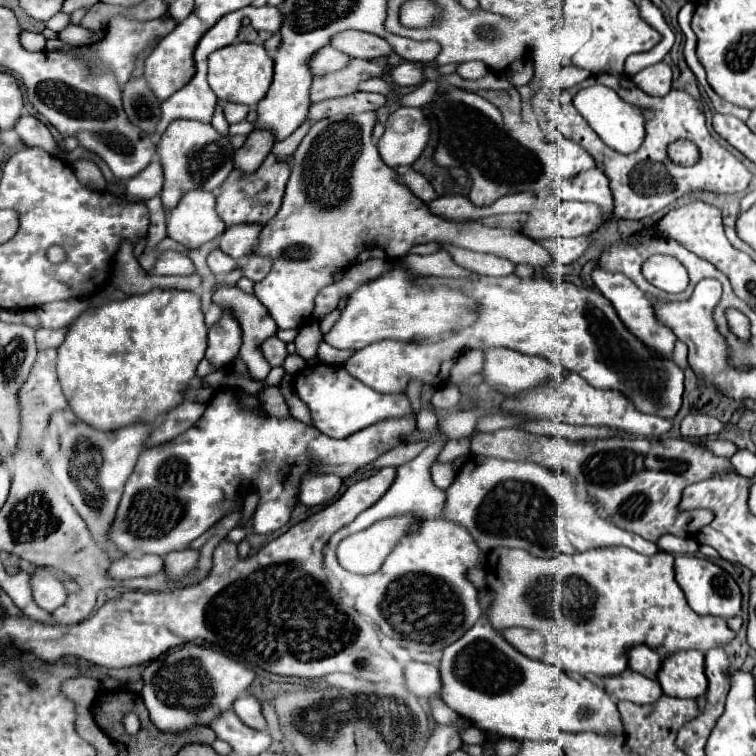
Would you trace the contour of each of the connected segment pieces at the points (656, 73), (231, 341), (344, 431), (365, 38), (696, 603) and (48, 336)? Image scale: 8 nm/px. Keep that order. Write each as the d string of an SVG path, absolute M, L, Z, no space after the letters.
M664 61L650 65L634 75L634 83L648 95L666 95L672 89L672 69Z
M224 311L222 319L208 329L206 359L214 369L226 369L238 357L240 343L242 343L240 327L236 319Z
M318 363L314 367L306 367L304 371L300 371L294 377L294 391L308 405L314 419L314 427L332 439L344 439L378 421L390 417L406 417L412 413L406 395L378 393L360 383L356 377L352 377L344 367L326 363Z
M342 31L332 39L332 47L340 49L342 53L348 53L356 59L380 59L392 55L392 47L388 41L384 41L378 35L372 33L360 33L360 31Z
M676 555L674 569L676 569L676 581L682 587L690 607L696 613L716 615L716 617L724 617L724 619L740 613L740 605L742 605L740 587L736 585L736 581L724 569L720 569L718 565L714 565L708 559L694 557L694 555Z
M36 329L36 347L38 351L48 347L58 347L64 341L66 329Z

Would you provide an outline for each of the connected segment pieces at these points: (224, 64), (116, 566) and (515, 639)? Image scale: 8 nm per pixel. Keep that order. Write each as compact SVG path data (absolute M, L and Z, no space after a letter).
M232 43L208 57L208 83L220 101L256 105L272 83L274 61L258 43Z
M122 555L120 559L114 559L110 567L110 575L114 579L132 579L132 577L148 577L158 571L162 571L162 557L158 555Z
M512 627L504 631L504 637L508 643L512 643L520 653L524 653L530 659L542 659L544 655L544 639L538 631L524 629L524 627Z

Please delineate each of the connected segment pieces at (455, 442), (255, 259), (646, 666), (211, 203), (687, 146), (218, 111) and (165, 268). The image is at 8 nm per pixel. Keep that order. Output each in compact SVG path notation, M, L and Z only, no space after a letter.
M470 435L470 437L464 437L464 439L450 439L450 441L442 447L440 459L442 459L442 461L454 461L454 459L458 459L458 457L468 455L468 453L470 453L470 439L472 439L472 435Z
M252 255L252 257L240 259L238 263L240 263L244 275L248 279L252 279L254 283L262 281L266 277L266 273L272 269L272 259L270 257L262 257L262 255Z
M638 645L630 651L630 669L646 675L648 679L656 679L664 657L656 655L656 651L648 649L646 645Z
M186 191L180 203L166 213L168 237L188 249L212 241L226 229L216 213L216 197L210 191Z
M676 141L668 147L668 155L674 163L694 165L698 161L698 149L688 141Z
M218 103L214 107L214 115L212 115L212 125L222 131L222 135L228 135L228 121L224 117L224 109L222 109L222 103Z
M164 251L154 263L154 267L146 273L148 275L190 275L194 273L194 265L184 253Z

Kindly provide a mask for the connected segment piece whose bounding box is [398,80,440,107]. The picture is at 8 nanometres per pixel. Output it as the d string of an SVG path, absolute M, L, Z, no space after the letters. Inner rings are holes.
M428 80L417 87L413 92L402 96L398 100L398 103L401 106L407 107L423 107L432 101L439 85L440 82L438 81Z

